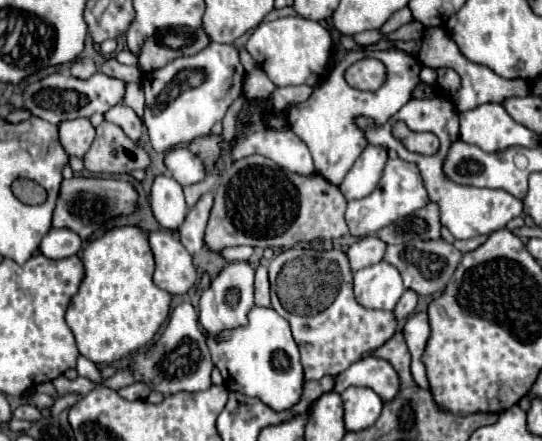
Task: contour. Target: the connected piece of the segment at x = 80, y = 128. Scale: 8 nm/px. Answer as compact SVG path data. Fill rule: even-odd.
M86 118L60 122L60 142L68 152L68 156L84 158L92 140L94 140L94 134L90 134L90 122Z

